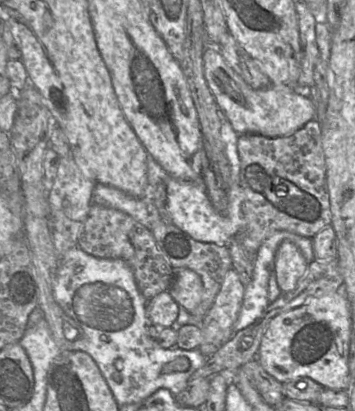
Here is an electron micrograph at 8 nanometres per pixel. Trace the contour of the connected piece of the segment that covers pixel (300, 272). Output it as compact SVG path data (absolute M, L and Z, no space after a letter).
M282 241L275 254L273 273L281 292L293 291L305 276L308 263L291 241Z

